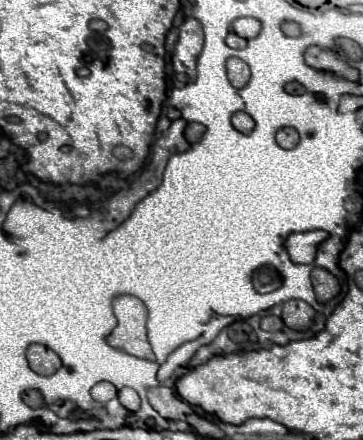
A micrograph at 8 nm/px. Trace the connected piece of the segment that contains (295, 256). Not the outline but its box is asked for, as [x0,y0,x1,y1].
[286,230,329,263]

